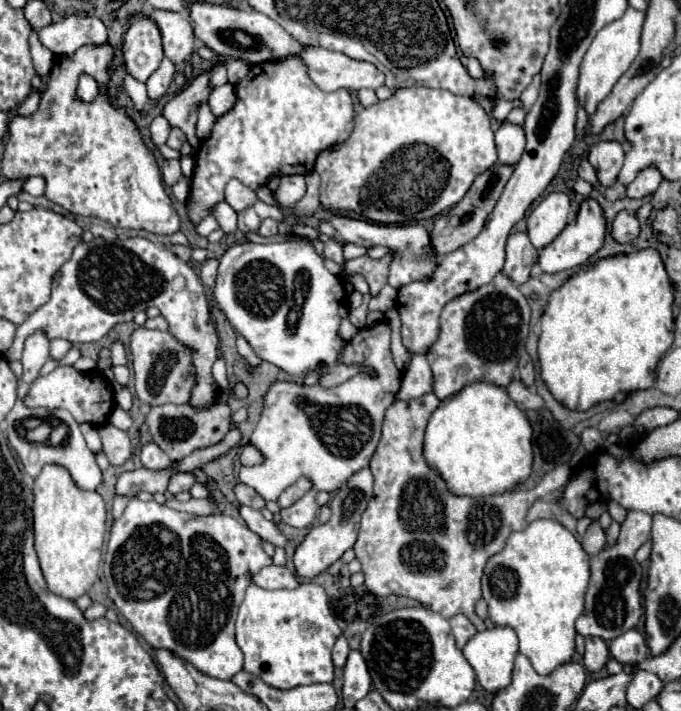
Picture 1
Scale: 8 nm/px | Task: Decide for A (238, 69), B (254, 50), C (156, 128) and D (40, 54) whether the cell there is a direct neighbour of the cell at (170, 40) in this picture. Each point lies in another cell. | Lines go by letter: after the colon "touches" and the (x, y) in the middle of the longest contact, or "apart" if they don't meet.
A: apart
B: touches (192, 27)
C: apart
D: apart

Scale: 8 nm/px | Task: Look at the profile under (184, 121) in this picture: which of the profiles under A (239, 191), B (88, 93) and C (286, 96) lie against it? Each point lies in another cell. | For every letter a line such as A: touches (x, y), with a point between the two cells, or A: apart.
A: apart
B: apart
C: touches (197, 149)

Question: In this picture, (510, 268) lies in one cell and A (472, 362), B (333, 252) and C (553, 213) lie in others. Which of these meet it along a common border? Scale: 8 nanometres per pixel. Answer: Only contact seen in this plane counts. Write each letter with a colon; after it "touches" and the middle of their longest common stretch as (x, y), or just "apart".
A: touches (510, 278)
B: apart
C: touches (531, 241)

